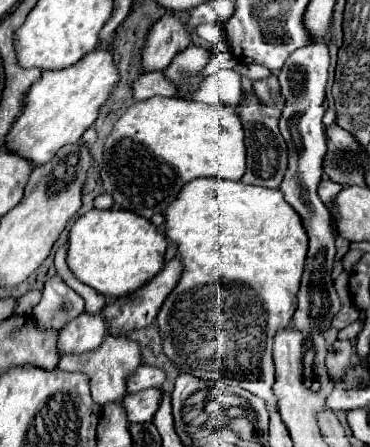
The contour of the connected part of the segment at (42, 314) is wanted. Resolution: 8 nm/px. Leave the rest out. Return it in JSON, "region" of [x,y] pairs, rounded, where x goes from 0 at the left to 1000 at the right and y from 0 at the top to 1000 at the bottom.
{"region":[[[143,617],[122,631],[116,667],[89,689],[84,707],[116,738],[138,734],[165,743],[176,725],[186,725],[224,698],[230,698],[230,671],[197,644],[186,644],[165,626],[165,617]]]}

